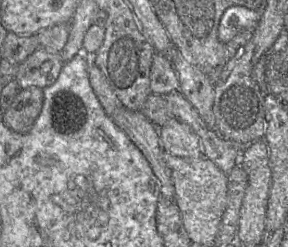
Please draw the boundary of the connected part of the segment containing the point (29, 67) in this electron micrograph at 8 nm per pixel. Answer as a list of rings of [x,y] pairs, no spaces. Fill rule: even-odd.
[[[38,48],[19,64],[16,81],[20,89],[38,87],[44,89],[55,83],[64,65],[62,52],[51,53]]]

